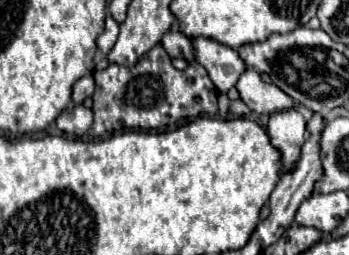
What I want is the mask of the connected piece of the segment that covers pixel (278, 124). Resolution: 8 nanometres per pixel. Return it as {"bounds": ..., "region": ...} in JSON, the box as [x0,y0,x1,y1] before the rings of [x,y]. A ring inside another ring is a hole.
{"bounds":[266,105,306,169],"region":[[[294,105],[290,109],[274,113],[266,129],[272,139],[272,145],[276,145],[276,149],[280,149],[282,153],[284,169],[288,169],[288,165],[296,161],[296,153],[300,153],[300,145],[304,143],[304,133],[306,133],[304,115]]]}

